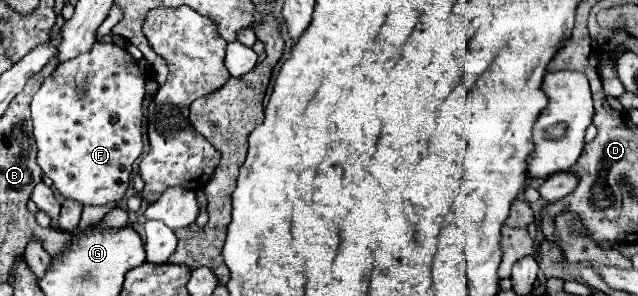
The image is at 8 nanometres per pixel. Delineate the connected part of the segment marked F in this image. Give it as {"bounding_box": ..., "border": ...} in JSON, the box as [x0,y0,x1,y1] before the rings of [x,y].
{"bounding_box":[31,42,145,204],"border":[[[95,42],[89,52],[61,62],[59,68],[43,82],[31,100],[33,132],[39,146],[37,164],[65,198],[73,198],[81,204],[107,204],[123,198],[131,166],[143,152],[141,120],[145,94],[143,70],[127,50],[111,42]]]}

